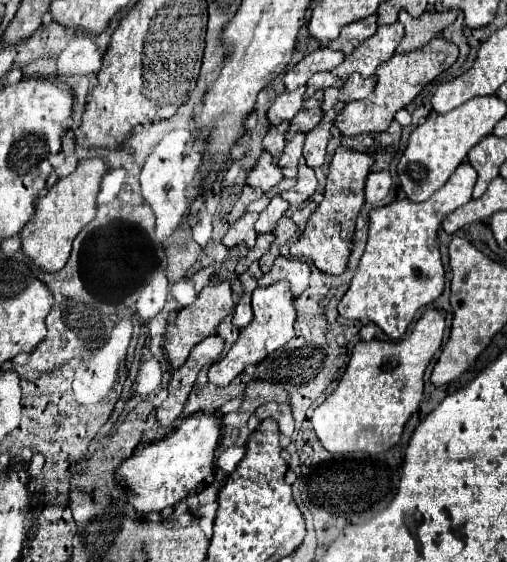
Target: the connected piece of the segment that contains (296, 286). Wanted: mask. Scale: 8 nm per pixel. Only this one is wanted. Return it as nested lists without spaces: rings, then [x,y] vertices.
[[[278,256],[272,270],[266,272],[258,280],[258,286],[270,286],[270,284],[280,282],[280,280],[288,280],[290,282],[290,292],[294,296],[300,296],[308,286],[310,266],[306,262],[302,262],[302,260],[296,260],[296,258]]]

